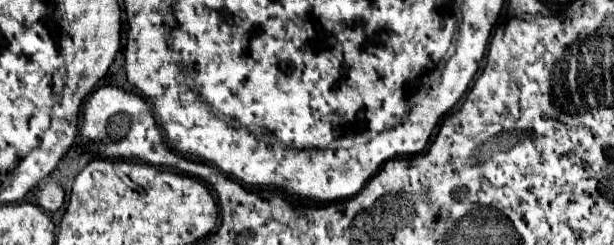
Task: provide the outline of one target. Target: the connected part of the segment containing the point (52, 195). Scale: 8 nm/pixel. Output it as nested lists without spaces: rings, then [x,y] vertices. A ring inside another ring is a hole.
[[[46,183],[40,191],[38,191],[38,201],[46,211],[56,211],[62,207],[64,203],[64,191],[58,183]]]

